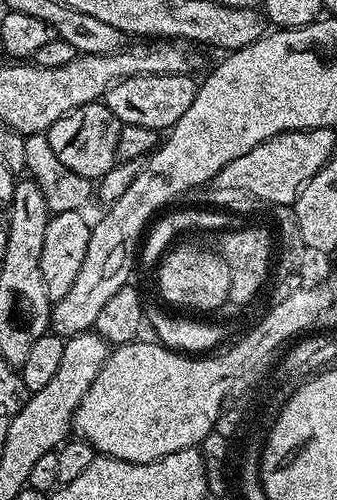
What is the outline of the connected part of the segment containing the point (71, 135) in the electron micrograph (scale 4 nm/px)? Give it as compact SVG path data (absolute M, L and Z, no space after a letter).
M94 101L85 107L77 107L69 111L69 115L61 115L57 123L47 128L46 134L57 159L69 167L69 171L77 171L77 175L98 179L107 174L117 163L117 139L119 138L119 120L109 111L106 103Z

